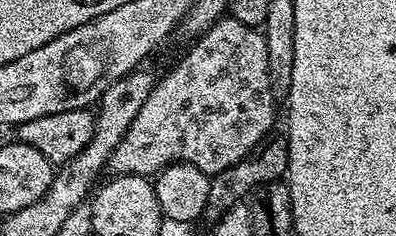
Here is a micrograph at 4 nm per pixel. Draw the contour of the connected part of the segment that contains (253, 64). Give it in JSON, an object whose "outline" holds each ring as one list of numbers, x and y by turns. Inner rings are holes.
{"outline":[[223,16,195,42,198,43,163,78,155,81,148,100,144,100,140,112,136,112,136,120,132,120,128,132,124,132,120,144,116,144,108,163,114,174,157,176,173,162,187,162,213,176,244,160,265,134,275,129,276,95,270,87,265,33,231,16]]}

